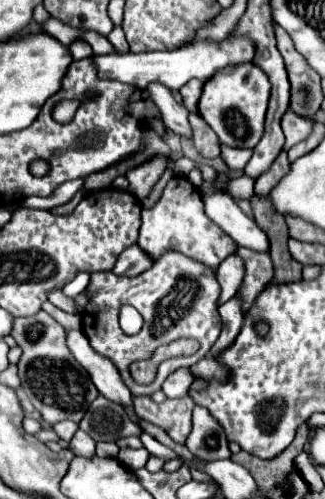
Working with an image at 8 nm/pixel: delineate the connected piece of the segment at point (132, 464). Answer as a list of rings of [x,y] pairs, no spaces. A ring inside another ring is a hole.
[[[121,449],[117,459],[131,471],[137,471],[141,467],[145,467],[147,459],[149,459],[149,451],[147,449]]]

